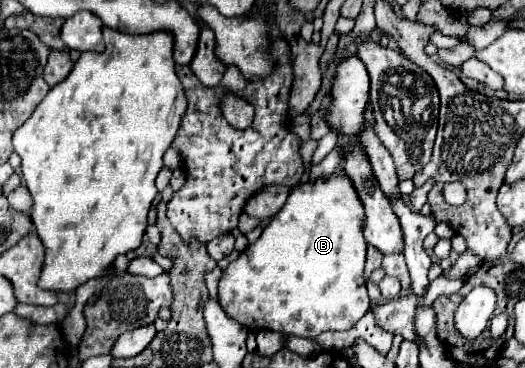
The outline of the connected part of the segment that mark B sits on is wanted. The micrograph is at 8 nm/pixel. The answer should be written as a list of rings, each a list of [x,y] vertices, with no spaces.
[[[336,172],[314,184],[306,182],[292,188],[286,204],[262,230],[260,238],[222,272],[218,284],[218,302],[222,310],[242,326],[258,326],[302,338],[316,338],[326,330],[352,328],[370,308],[364,284],[368,244],[360,232],[362,216],[364,208],[360,208],[356,190],[352,190],[352,182],[344,178],[344,172]]]

